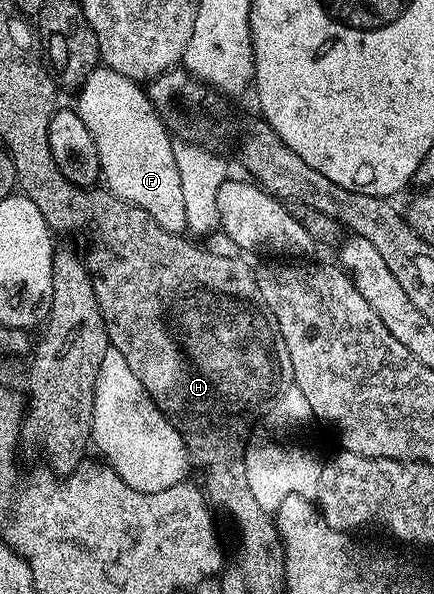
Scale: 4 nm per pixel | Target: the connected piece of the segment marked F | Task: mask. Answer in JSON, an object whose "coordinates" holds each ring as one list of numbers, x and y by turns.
{"coordinates":[[100,66,91,71,82,88,78,89,79,101,74,101,73,107,79,113,81,122,89,126,89,134,93,134,106,191,121,198,125,203,148,212,152,220,156,220,166,232,179,234,186,229,187,223,185,197,181,191,181,174,177,174,177,162,173,158,173,136,156,112,150,95,139,88,142,87,137,86,136,81,127,80,125,74,117,74,117,70]]}

